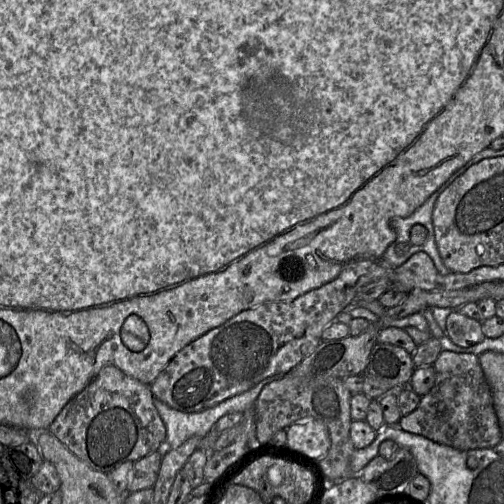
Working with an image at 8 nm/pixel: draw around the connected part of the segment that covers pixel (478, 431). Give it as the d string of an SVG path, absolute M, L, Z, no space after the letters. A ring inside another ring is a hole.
M442 350L433 367L436 373L434 386L421 397L414 411L400 418L400 428L463 451L497 446L503 436L493 406L491 390L478 356L473 353Z

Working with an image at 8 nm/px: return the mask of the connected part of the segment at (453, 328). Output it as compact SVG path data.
M454 309L446 320L446 334L455 344L467 348L482 342L486 337L482 330L482 322Z

